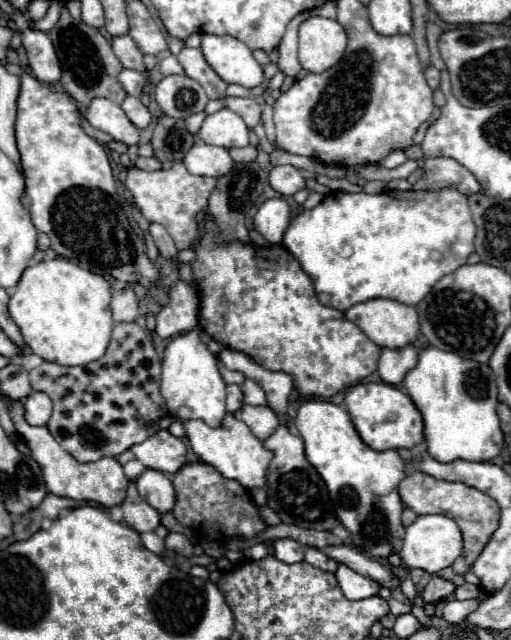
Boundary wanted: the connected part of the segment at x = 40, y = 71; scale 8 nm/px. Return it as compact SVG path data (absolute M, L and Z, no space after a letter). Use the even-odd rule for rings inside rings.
M35 29L23 31L21 37L23 37L23 47L27 49L27 61L33 75L41 83L49 83L49 85L57 83L61 79L61 67L51 39Z

